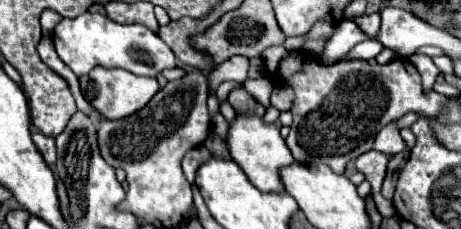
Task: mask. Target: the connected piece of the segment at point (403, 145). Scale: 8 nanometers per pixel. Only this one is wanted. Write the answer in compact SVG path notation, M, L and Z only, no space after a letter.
M397 120L389 122L375 138L375 144L373 144L375 150L381 150L385 154L397 154L397 152L405 152L409 150L407 142L401 138L399 134L399 128L397 128Z

